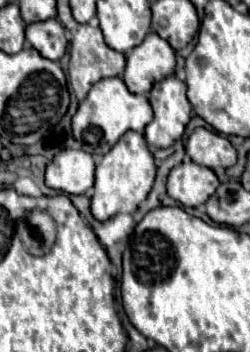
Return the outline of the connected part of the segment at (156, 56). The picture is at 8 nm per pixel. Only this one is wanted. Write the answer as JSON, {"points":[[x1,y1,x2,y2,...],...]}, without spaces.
{"points":[[149,33,147,39,127,53,127,67,123,81,131,93,147,93,153,83,175,71,175,51,157,33]]}

